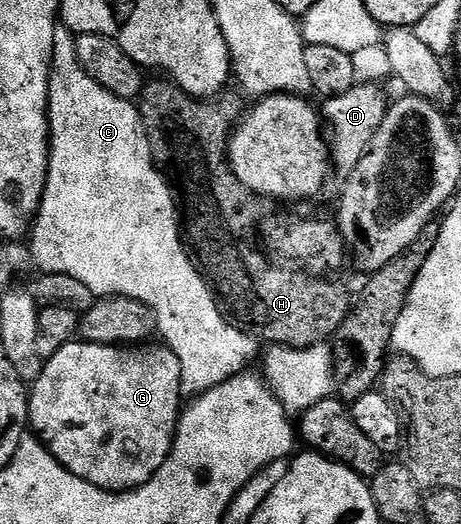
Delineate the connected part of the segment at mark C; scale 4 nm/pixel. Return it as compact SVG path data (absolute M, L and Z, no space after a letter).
M59 26L56 30L54 61L50 64L50 110L48 113L50 118L50 165L46 175L46 189L42 195L42 205L38 207L38 214L34 217L32 231L28 236L28 247L33 263L37 267L39 264L44 271L51 272L54 276L66 275L68 279L83 284L88 291L95 292L95 297L123 296L147 304L154 311L154 317L158 320L157 335L159 337L162 335L161 339L164 341L165 347L171 348L176 354L176 358L180 358L183 397L197 398L202 393L220 386L225 380L230 380L243 370L249 369L246 367L249 366L250 359L254 355L256 355L255 357L259 355L259 341L249 331L243 330L233 322L228 322L210 285L206 283L201 271L196 267L195 261L184 243L183 233L180 231L180 212L176 207L175 193L166 177L154 166L152 150L146 137L146 128L142 124L139 105L133 100L125 100L104 90L104 86L100 86L100 82L96 82L83 70L76 54L75 39L75 33L65 26Z

